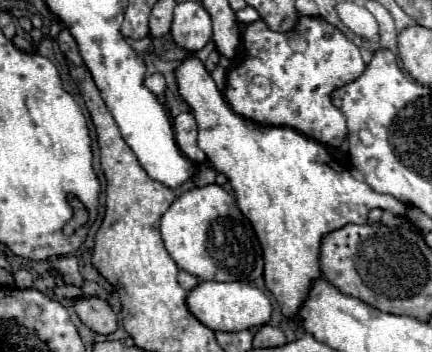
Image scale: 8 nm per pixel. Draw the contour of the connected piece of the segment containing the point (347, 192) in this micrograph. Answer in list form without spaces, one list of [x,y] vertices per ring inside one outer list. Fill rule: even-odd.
[[[188,55],[182,59],[180,67],[176,69],[176,83],[178,93],[184,103],[194,113],[194,119],[200,127],[198,131],[198,147],[206,153],[210,165],[224,173],[236,193],[238,209],[244,217],[252,223],[264,253],[264,281],[272,295],[282,305],[282,313],[288,317],[296,317],[310,285],[314,279],[320,277],[318,269],[318,249],[322,237],[334,229],[340,229],[346,223],[366,223],[368,211],[374,207],[382,207],[396,215],[406,215],[406,205],[394,199],[392,195],[380,195],[372,191],[366,183],[356,181],[348,169],[340,167],[334,157],[328,153],[326,145],[298,133],[290,127],[266,127],[250,121],[242,115],[236,115],[222,93],[218,91],[210,71],[196,55]]]

